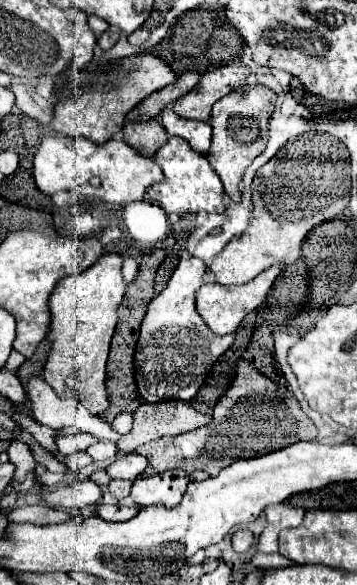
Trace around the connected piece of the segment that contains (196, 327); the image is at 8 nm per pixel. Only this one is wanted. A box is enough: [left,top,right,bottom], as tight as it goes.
[135,259,235,401]

